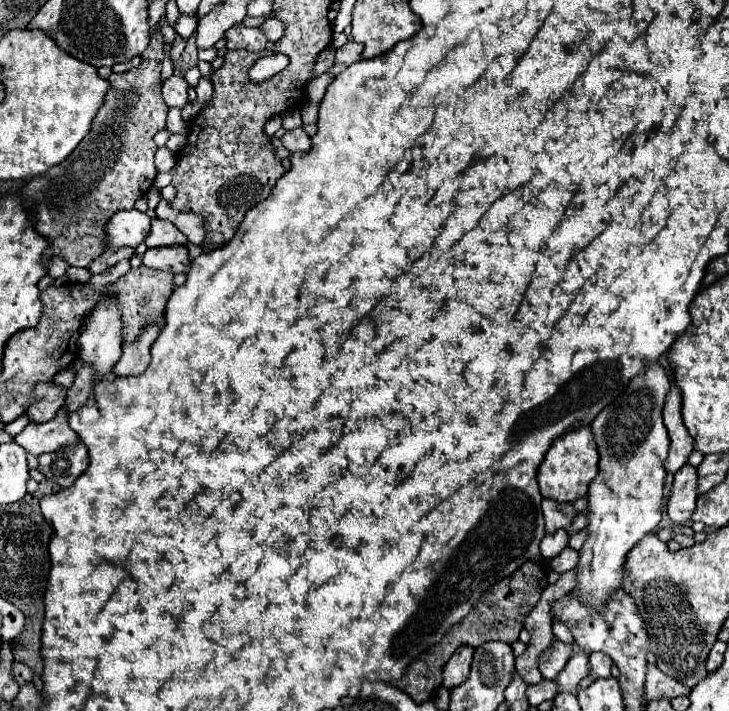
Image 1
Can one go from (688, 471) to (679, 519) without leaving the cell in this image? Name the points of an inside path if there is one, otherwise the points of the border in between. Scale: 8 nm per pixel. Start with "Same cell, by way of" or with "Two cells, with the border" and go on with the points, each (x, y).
Same cell, by way of (691, 484), (673, 512)

